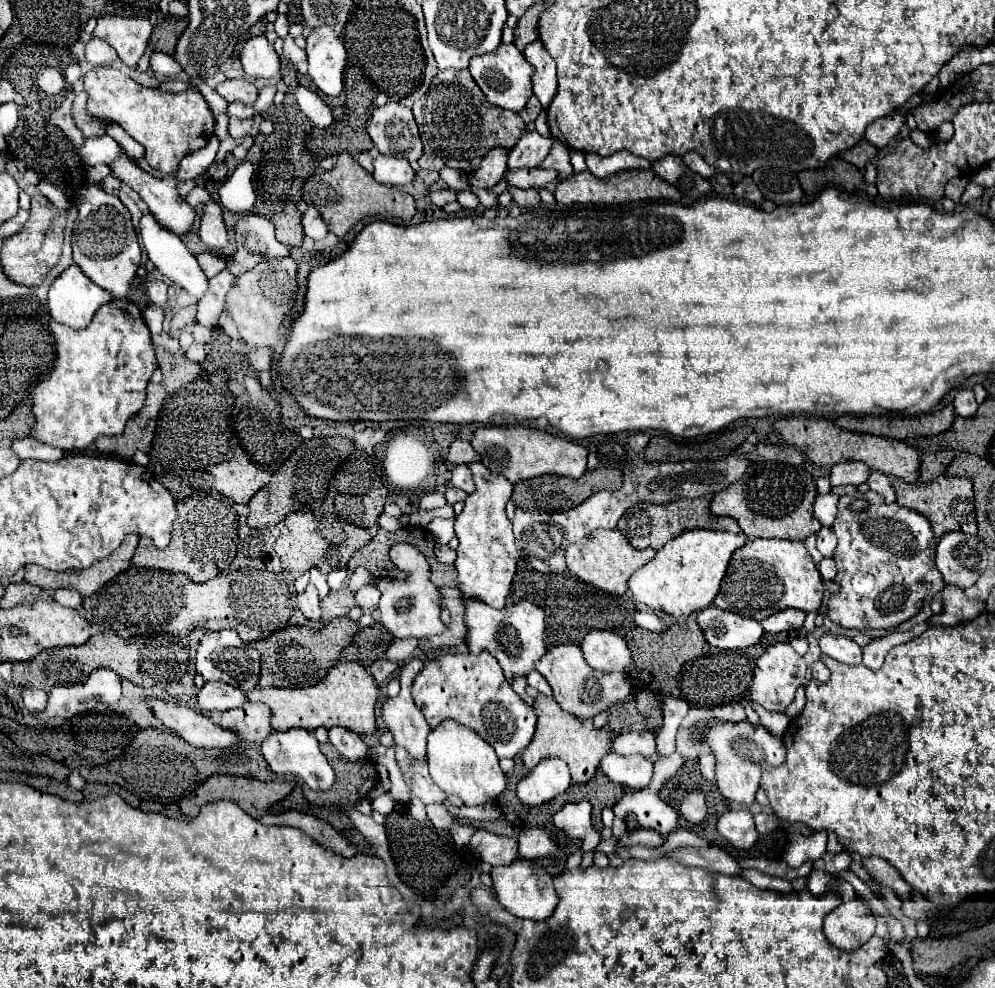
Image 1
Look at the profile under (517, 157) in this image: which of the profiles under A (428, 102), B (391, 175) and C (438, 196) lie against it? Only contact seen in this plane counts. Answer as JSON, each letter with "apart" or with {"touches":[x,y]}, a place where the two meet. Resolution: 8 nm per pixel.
{"A":{"touches":[517,141]},"B":"apart","C":"apart"}

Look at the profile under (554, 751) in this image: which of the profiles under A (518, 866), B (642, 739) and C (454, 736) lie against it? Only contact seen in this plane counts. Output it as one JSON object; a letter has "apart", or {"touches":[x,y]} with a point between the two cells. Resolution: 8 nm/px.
{"A":"apart","B":{"touches":[611,743]},"C":"apart"}

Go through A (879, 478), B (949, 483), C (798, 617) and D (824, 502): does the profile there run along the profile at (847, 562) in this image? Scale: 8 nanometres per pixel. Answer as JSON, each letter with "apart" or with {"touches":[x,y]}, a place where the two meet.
{"A":{"touches":[882,496]},"B":{"touches":[922,515]},"C":"apart","D":{"touches":[836,512]}}

